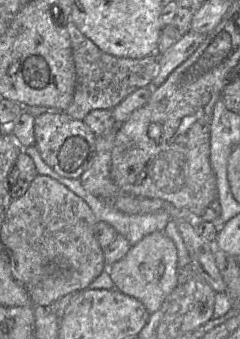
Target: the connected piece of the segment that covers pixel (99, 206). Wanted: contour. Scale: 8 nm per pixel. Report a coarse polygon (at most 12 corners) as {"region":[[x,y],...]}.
{"region":[[35,145],[23,148],[38,174],[57,180],[81,197],[97,222],[110,224],[131,246],[164,232],[166,212],[123,213],[44,162]]}

